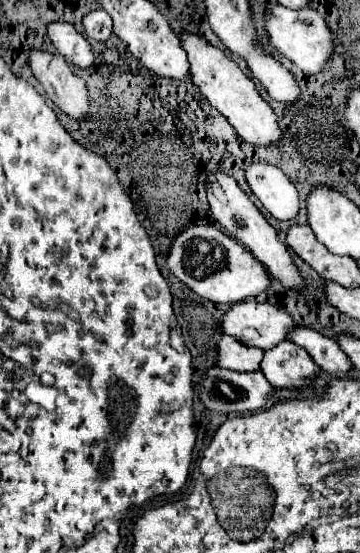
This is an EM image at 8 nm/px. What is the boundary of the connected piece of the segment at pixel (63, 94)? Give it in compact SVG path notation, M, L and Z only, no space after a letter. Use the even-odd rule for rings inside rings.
M30 49L28 65L32 75L42 83L46 95L64 113L70 117L86 117L90 113L86 85L62 55Z

